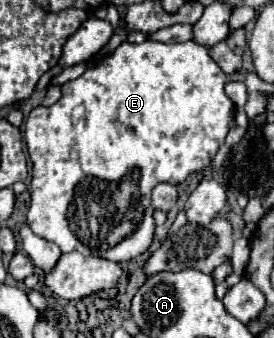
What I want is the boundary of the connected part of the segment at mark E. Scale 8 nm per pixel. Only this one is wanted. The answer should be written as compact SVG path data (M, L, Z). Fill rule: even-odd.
M146 40L142 44L130 44L130 42L124 42L120 44L110 56L106 56L102 62L98 62L96 66L88 68L80 78L72 80L72 82L66 82L62 84L62 98L50 106L50 108L44 108L44 106L38 106L30 112L28 120L26 120L26 128L24 128L24 138L26 138L26 146L28 146L28 152L30 152L30 160L32 160L32 186L30 186L30 194L32 194L32 204L30 204L30 210L28 210L28 226L30 230L44 238L44 240L50 240L54 244L60 246L60 250L66 254L66 252L80 252L80 254L96 254L100 258L108 258L108 260L114 260L114 262L128 262L136 256L140 256L142 252L148 250L148 246L152 244L152 236L154 236L154 210L150 206L150 192L152 188L158 184L158 182L168 182L168 184L180 184L184 182L192 172L200 172L204 170L210 160L214 158L214 154L218 152L218 148L222 146L228 130L230 130L230 120L236 112L236 106L234 102L226 96L224 92L224 86L232 80L244 80L244 74L242 72L232 72L232 74L226 74L218 68L218 64L210 58L208 54L208 48L206 46L200 46L196 42L182 42L182 44L164 44L164 42L152 42L152 40ZM130 178L130 194L124 194L124 196L130 196L128 200L128 206L124 212L116 210L116 196L118 192L126 186ZM94 180L108 180L108 190L104 190L106 194L102 198L94 196ZM114 214L122 214L118 222L114 222L110 228L108 228L108 234L106 238L100 240L100 222L102 220L112 220Z

